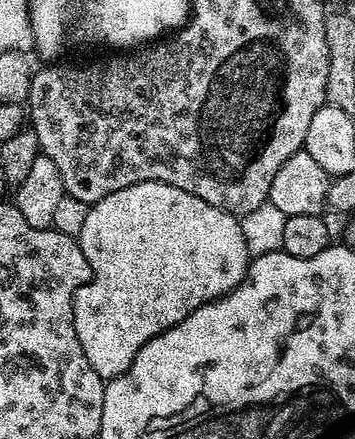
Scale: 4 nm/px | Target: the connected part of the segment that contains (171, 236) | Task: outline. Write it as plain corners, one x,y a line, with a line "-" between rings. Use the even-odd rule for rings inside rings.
154,181
118,189
118,193
110,193
110,197
91,204
78,242
92,270
92,281
83,283
72,298
74,329
86,361
105,381
126,373
146,341
178,325
194,309
230,293
242,281
250,262
246,237
242,237
237,216
206,205
202,197
194,197
186,189

